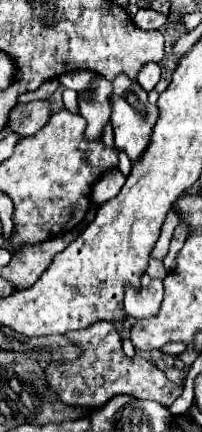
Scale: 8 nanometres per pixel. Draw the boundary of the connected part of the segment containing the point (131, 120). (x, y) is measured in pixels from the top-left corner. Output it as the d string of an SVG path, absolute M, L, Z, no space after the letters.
M118 77L114 81L114 97L112 97L112 125L114 125L114 145L116 149L122 149L130 161L138 161L144 151L150 145L150 137L152 137L152 127L158 119L160 111L158 107L150 107L148 103L148 93L138 85L128 81L126 77Z

